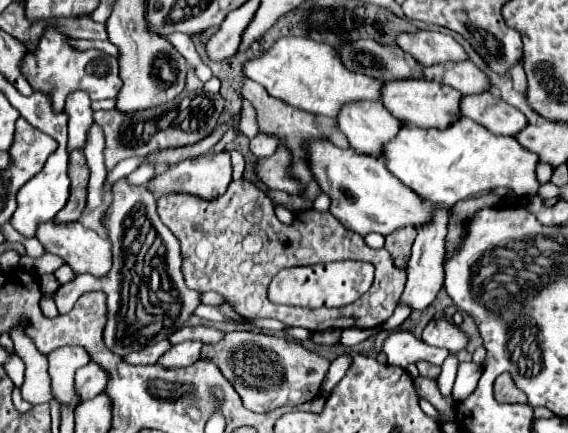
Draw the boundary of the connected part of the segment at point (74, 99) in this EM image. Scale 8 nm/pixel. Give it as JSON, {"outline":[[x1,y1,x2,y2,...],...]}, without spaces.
{"outline":[[74,91,66,99,66,111,68,111,68,151,82,149,86,145,86,133,90,129,92,121,92,107,90,97,86,91]]}

